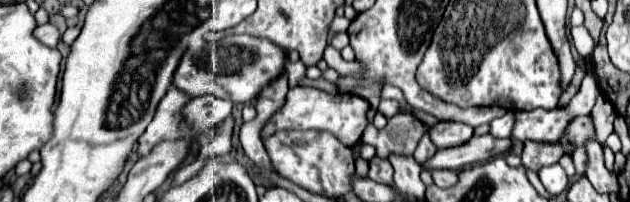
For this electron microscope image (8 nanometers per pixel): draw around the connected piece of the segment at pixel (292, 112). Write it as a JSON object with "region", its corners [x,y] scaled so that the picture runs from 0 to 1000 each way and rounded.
{"region":[[[468,431],[468,441],[459,441],[456,510],[421,619],[414,668],[424,678],[424,668],[437,658],[440,639],[478,639],[478,649],[500,639],[500,649],[522,649],[544,718],[560,728],[573,688],[573,668],[586,609],[581,579],[586,530],[587,520],[581,495],[560,470],[560,460],[519,460],[519,450],[500,441],[500,431]]]}

